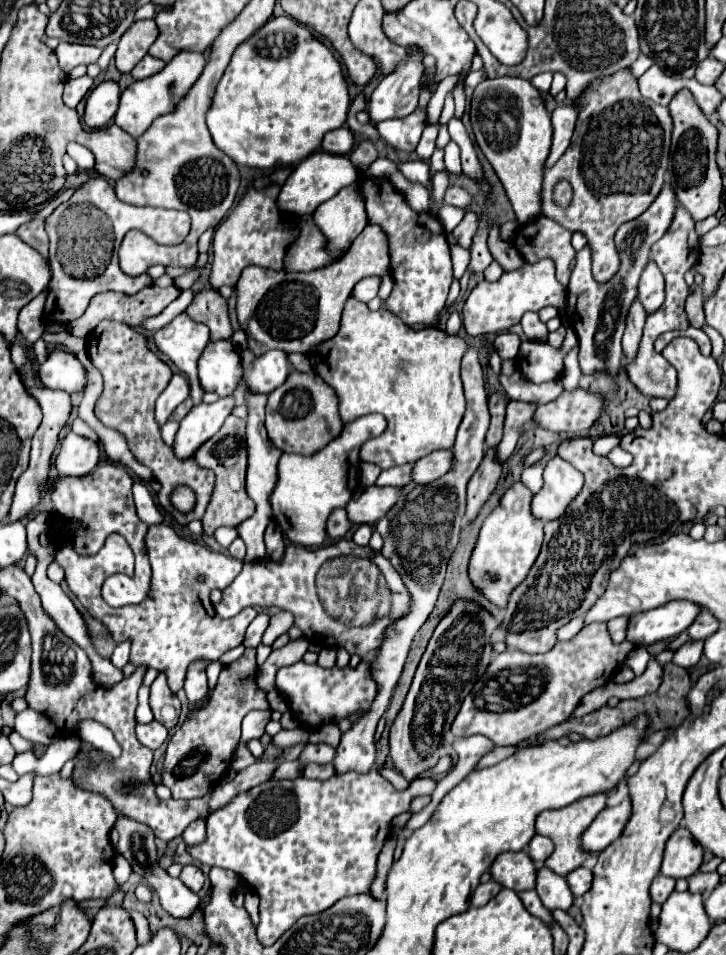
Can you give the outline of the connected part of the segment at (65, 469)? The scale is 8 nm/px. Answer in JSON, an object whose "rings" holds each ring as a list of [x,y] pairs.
{"rings":[[[70,432],[62,440],[54,466],[62,476],[80,478],[90,474],[98,466],[100,456],[102,456],[102,448],[98,442]]]}

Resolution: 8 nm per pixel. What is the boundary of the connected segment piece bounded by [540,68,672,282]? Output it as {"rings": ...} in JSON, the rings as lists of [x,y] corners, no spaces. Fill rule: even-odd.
{"rings":[[[630,68],[594,78],[574,104],[578,104],[580,110],[570,148],[544,172],[544,186],[540,194],[542,214],[556,216],[560,224],[572,224],[572,230],[586,234],[588,248],[592,252],[594,280],[606,282],[620,266],[614,248],[616,228],[640,216],[664,184],[670,156],[672,118],[668,108],[656,106],[640,96]],[[558,180],[568,180],[574,188],[572,208],[560,210],[552,204],[552,188]]]}

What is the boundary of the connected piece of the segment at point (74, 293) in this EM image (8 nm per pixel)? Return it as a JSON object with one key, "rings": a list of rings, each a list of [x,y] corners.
{"rings":[[[90,178],[72,194],[68,202],[60,204],[48,216],[46,232],[50,236],[52,292],[48,294],[48,304],[44,308],[44,322],[70,324],[84,314],[94,294],[106,290],[136,294],[154,282],[150,274],[132,278],[120,270],[118,250],[124,234],[132,228],[139,228],[158,244],[177,245],[190,232],[190,216],[182,210],[130,206],[116,198],[114,188],[104,178]]]}

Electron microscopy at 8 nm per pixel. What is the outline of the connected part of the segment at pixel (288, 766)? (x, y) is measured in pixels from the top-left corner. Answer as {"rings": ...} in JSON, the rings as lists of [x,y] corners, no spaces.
{"rings":[[[284,762],[284,764],[280,764],[280,766],[276,768],[276,772],[272,774],[272,778],[274,778],[274,780],[282,780],[282,778],[298,778],[300,774],[302,774],[300,764],[296,764],[296,762]]]}

